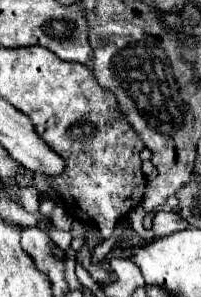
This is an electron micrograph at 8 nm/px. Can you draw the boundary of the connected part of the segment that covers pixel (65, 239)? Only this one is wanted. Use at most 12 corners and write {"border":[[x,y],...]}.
{"border":[[51,226],[49,234],[59,248],[71,246],[71,232]]}

